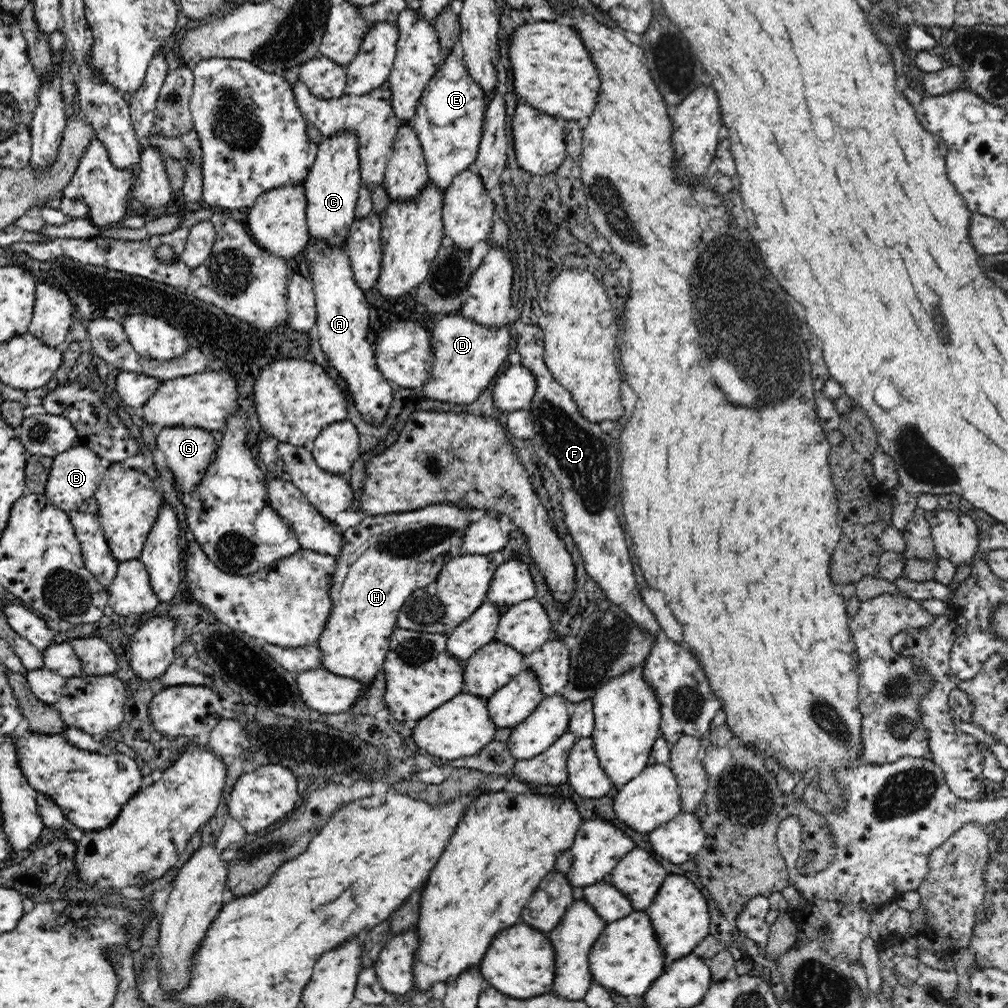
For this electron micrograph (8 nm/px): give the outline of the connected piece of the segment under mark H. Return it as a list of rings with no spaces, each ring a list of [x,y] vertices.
[[[434,502],[418,510],[366,516],[358,526],[343,532],[345,543],[337,556],[337,565],[330,589],[332,612],[318,646],[322,651],[322,665],[332,674],[359,678],[370,684],[383,670],[392,634],[397,629],[399,612],[409,596],[418,589],[425,589],[436,580],[440,570],[451,558],[464,553],[463,536],[469,524],[467,512],[472,508],[455,502]]]

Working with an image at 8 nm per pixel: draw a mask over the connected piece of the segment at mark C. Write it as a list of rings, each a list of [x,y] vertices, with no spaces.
[[[346,130],[334,132],[330,136],[326,136],[318,144],[316,161],[309,170],[308,177],[304,182],[307,198],[307,226],[311,238],[317,238],[324,242],[331,242],[333,246],[345,244],[349,227],[355,222],[355,208],[362,186],[362,174],[360,172],[360,156],[359,156],[358,134]]]

